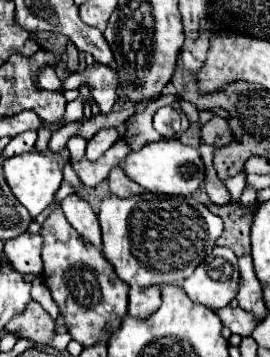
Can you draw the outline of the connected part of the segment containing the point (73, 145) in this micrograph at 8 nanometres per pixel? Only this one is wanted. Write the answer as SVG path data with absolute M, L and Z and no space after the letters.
M75 135L75 137L69 139L67 149L71 151L71 159L73 161L79 161L81 155L85 155L85 145L87 145L87 139L83 139L81 135Z

